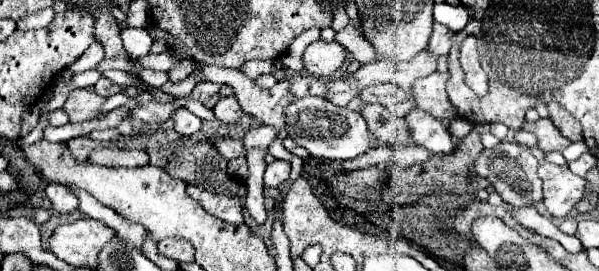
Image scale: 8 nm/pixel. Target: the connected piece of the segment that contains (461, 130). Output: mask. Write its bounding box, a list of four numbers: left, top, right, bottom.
[449,119,473,139]

